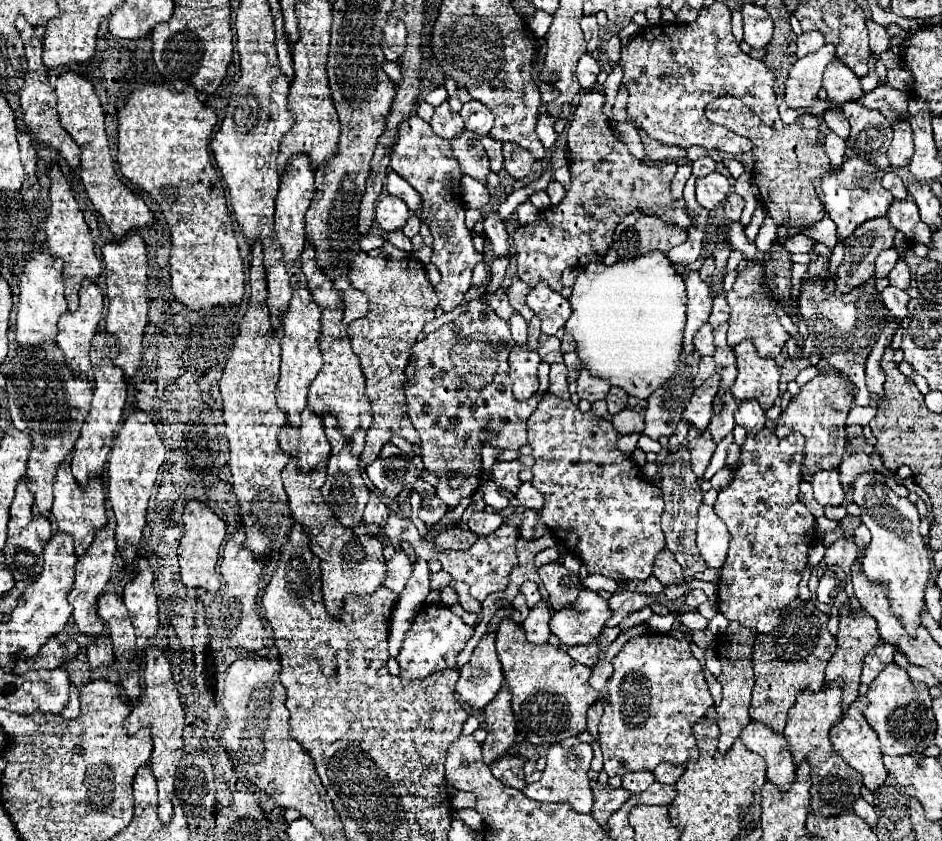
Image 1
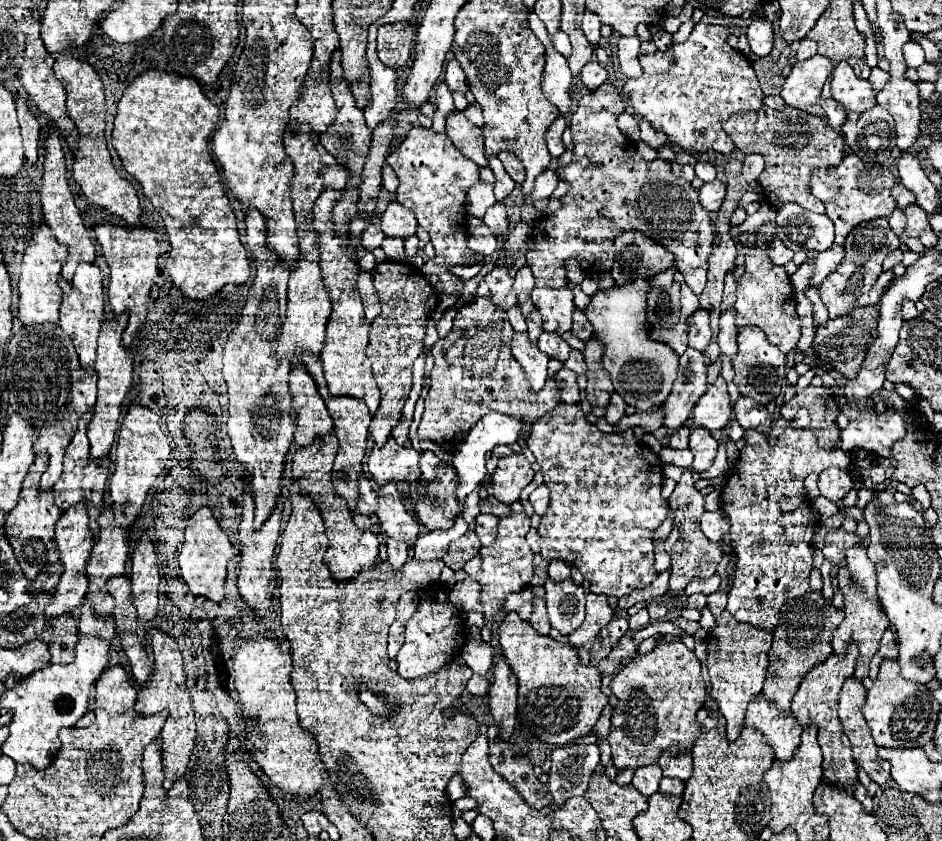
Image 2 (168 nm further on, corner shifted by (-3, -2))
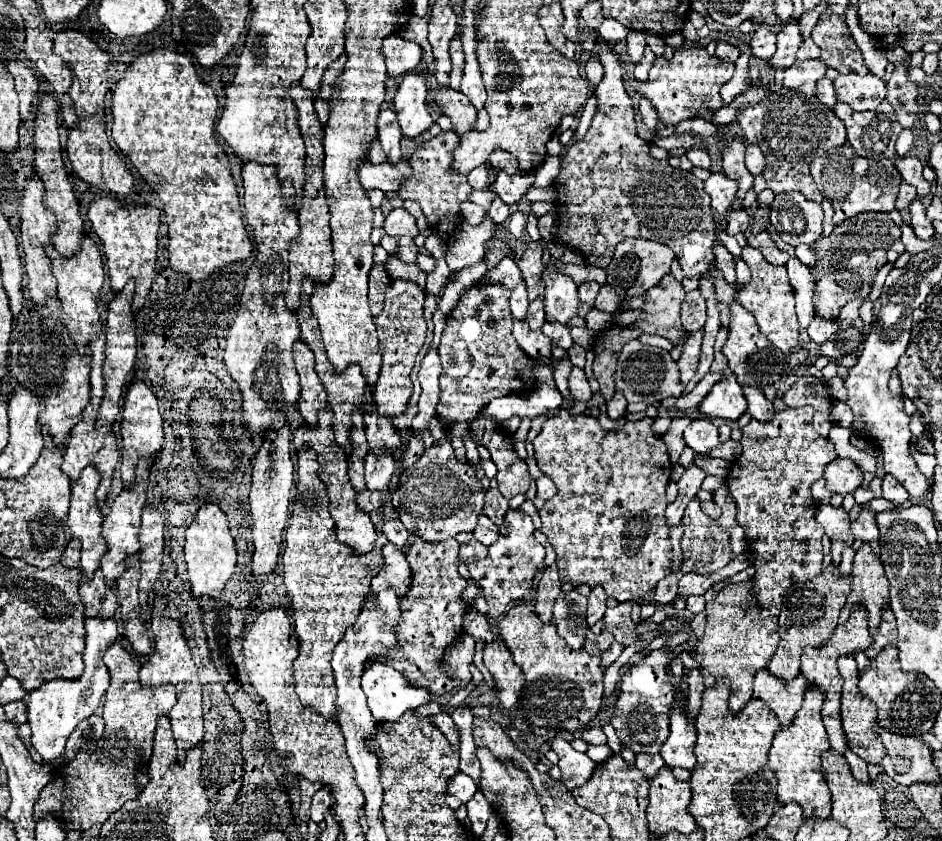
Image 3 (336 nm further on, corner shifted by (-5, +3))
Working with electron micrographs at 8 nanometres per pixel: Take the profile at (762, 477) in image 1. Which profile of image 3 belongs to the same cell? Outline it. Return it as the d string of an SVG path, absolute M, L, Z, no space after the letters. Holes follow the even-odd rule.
M802 406L802 408L786 408L782 412L776 412L774 418L770 422L758 422L758 420L750 420L750 424L746 424L742 428L742 454L738 456L738 460L734 460L728 468L728 476L726 476L726 486L736 502L736 508L738 508L738 524L744 528L746 532L746 542L748 542L748 550L752 554L752 566L755 567L754 574L754 598L756 598L756 604L762 608L762 610L768 610L770 614L780 614L782 610L782 602L784 602L784 596L790 594L790 590L796 586L796 584L802 584L802 582L808 582L812 578L816 578L820 574L820 568L822 568L822 546L820 546L820 540L824 536L824 530L822 526L816 522L816 504L810 496L810 486L814 480L818 480L824 472L824 466L828 462L832 462L836 458L836 450L834 450L834 444L828 440L828 438L822 438L814 428L812 428L812 406Z

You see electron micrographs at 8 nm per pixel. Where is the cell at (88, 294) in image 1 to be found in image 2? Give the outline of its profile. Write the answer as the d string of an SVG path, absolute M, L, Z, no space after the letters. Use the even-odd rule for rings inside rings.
M78 265L78 271L74 273L72 281L66 281L64 277L58 277L58 285L62 289L62 307L60 307L60 327L70 335L80 365L88 371L94 365L96 359L96 339L100 333L100 327L104 323L104 291L102 291L102 273L98 265Z

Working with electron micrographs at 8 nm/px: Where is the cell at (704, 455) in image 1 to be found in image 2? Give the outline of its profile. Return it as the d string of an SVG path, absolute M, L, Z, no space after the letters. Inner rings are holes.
M692 427L690 429L690 451L694 455L692 467L700 473L712 465L716 451L718 451L718 443L708 429Z

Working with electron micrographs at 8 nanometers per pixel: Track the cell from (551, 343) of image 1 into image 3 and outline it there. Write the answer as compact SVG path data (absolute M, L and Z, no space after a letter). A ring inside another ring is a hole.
M546 322L546 324L542 326L542 332L544 332L544 336L548 336L548 338L552 340L552 344L558 346L558 348L568 350L568 348L574 344L574 342L572 342L572 336L570 336L570 330L568 330L568 326L564 326L564 324Z

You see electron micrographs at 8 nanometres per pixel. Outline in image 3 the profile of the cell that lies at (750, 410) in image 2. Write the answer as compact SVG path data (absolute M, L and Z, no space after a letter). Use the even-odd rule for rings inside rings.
M744 388L744 396L746 396L746 402L748 402L748 414L752 418L756 418L758 422L768 422L768 418L772 418L774 414L774 408L772 408L772 402L756 388Z

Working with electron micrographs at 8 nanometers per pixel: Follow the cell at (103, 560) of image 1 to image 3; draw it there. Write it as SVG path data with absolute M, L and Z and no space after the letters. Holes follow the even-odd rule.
M136 484L130 490L122 490L114 502L110 512L102 522L102 536L108 544L106 558L126 558L130 554L138 554L138 528L140 514L146 500L146 484Z

